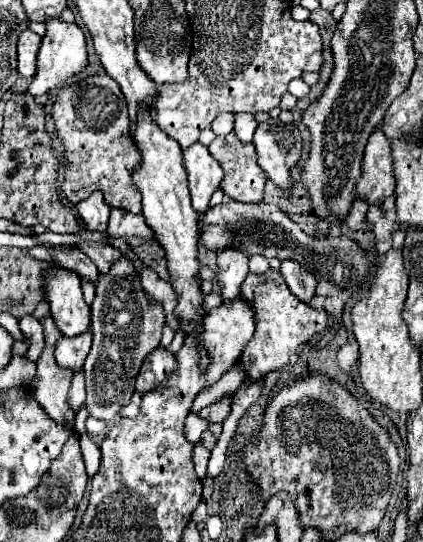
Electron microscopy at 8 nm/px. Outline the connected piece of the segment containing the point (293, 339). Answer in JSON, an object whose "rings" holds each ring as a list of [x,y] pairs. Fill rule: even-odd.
{"rings":[[[272,268],[264,274],[250,272],[242,284],[242,298],[256,310],[256,332],[240,356],[240,362],[246,368],[246,376],[252,380],[260,380],[268,372],[284,368],[298,346],[302,342],[308,342],[314,334],[320,334],[328,324],[326,312],[314,310],[308,304],[300,302],[288,290],[282,274]]]}

